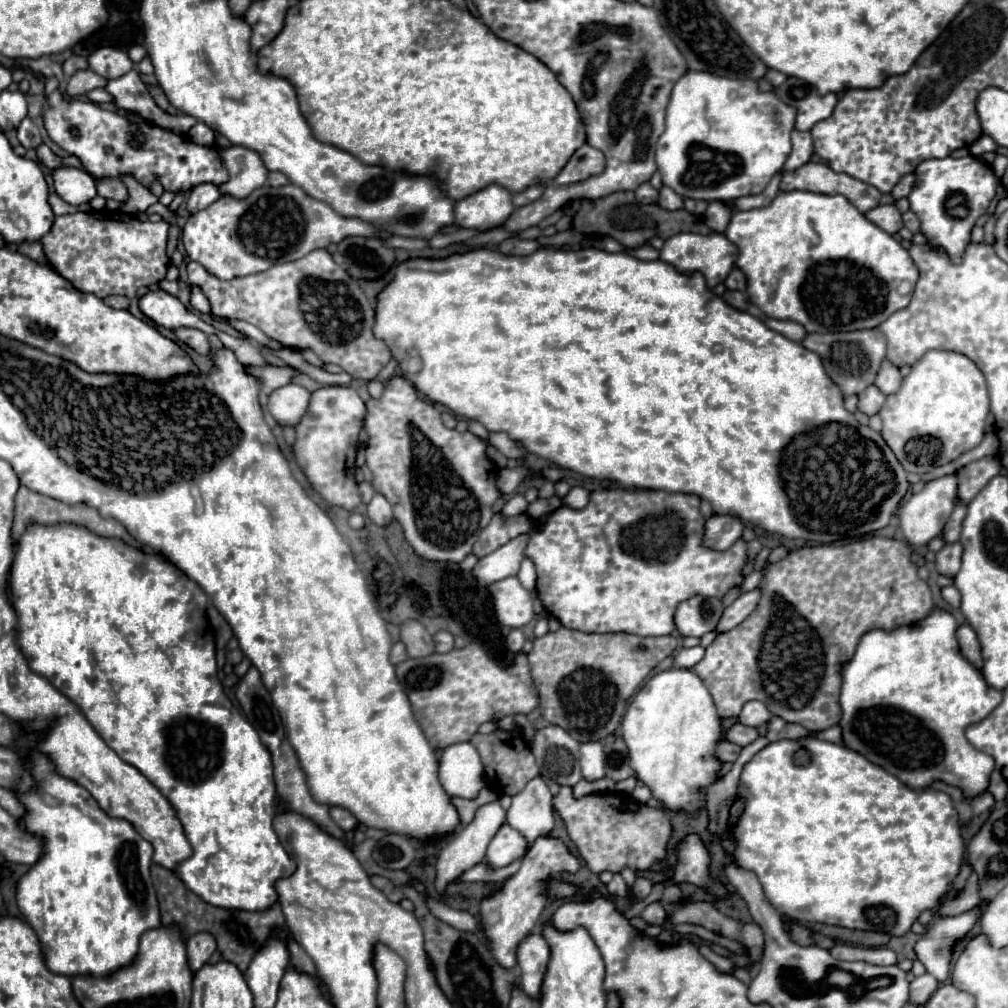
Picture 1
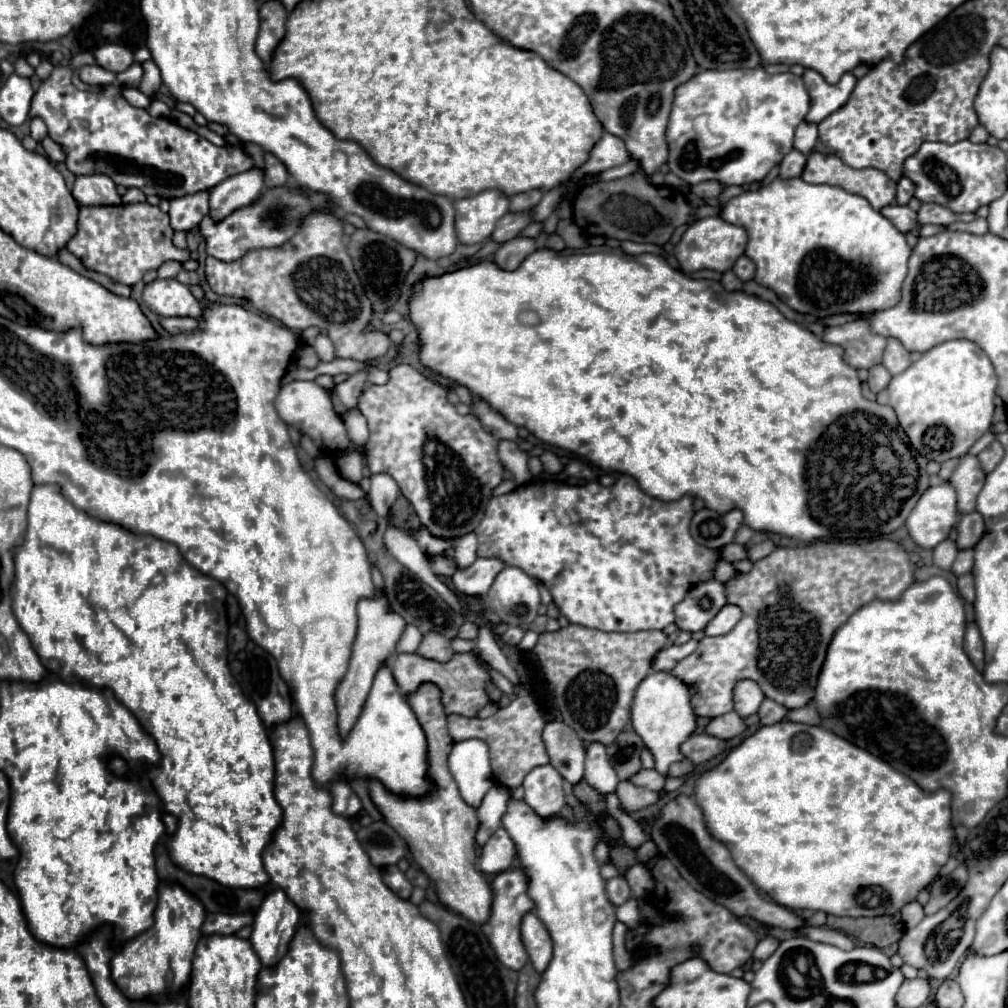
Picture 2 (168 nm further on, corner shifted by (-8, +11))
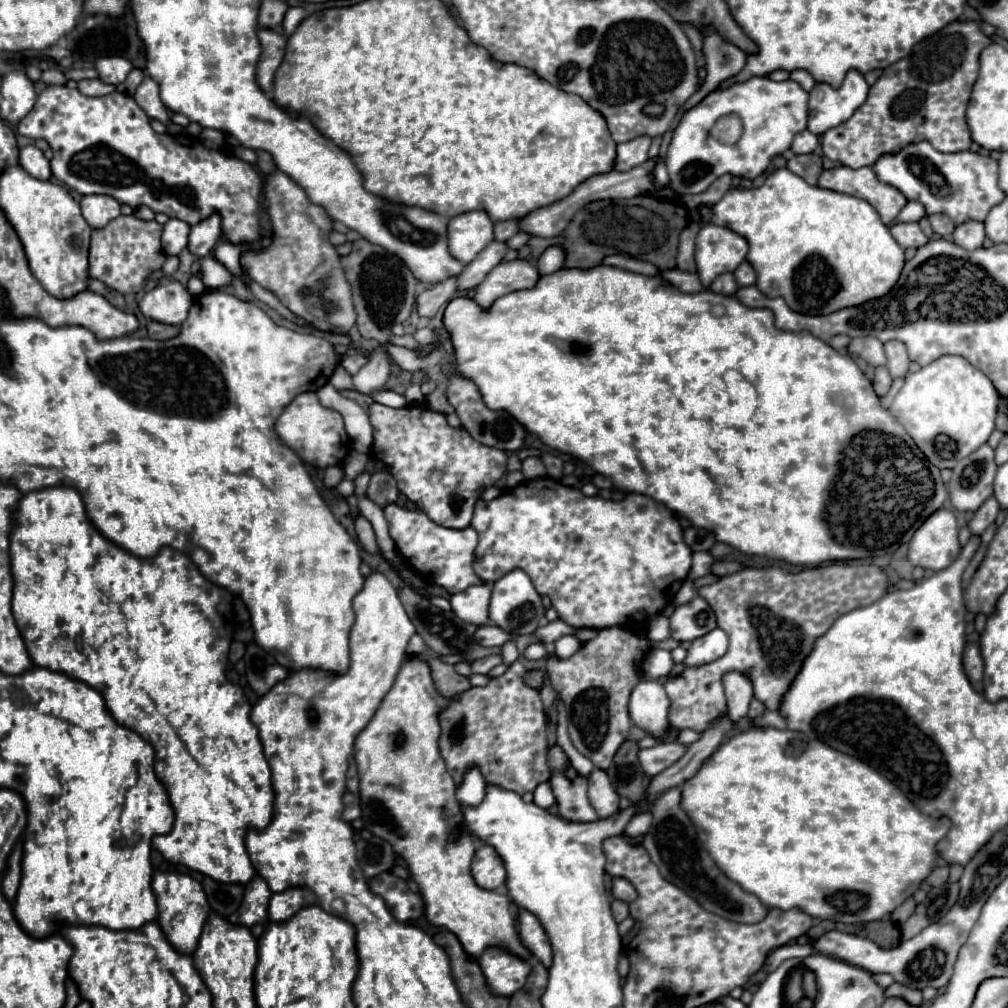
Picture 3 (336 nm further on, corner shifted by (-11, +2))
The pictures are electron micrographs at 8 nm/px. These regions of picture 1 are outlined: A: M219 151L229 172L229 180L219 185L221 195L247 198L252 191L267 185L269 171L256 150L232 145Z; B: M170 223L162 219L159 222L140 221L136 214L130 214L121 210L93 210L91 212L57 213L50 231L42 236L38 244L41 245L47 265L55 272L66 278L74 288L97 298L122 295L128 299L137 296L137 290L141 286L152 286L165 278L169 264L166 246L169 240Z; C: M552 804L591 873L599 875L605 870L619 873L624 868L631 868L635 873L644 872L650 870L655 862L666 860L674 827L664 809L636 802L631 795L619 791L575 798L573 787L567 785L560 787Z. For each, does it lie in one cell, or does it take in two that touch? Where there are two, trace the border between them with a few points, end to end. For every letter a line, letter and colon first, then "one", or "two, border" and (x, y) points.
A: one
B: one
C: one

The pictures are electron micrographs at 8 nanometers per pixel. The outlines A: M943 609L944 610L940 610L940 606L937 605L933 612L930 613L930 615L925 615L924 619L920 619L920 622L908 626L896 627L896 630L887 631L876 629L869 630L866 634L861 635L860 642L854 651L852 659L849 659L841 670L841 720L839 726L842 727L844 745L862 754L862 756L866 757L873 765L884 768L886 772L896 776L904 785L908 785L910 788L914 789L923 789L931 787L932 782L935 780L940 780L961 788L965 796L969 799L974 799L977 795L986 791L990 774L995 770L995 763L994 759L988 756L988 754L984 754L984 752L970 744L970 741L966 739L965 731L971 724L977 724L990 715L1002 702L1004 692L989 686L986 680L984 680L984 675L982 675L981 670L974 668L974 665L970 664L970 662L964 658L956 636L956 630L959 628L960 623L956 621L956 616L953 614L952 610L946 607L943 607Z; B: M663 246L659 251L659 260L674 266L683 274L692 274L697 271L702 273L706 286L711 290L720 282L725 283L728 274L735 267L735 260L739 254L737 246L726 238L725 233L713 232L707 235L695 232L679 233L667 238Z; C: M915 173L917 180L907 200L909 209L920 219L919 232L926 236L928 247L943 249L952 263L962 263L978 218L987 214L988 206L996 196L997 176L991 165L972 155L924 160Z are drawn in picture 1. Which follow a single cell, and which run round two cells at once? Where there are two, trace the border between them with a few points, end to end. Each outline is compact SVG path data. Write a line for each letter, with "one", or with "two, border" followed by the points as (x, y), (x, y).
A: one
B: one
C: one

